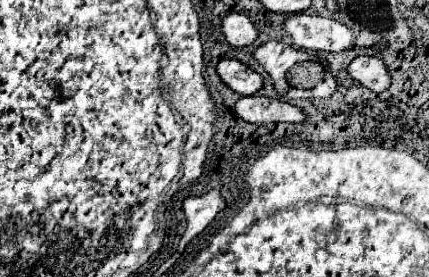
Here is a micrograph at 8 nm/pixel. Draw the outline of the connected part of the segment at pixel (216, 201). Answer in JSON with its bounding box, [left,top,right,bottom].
[178,190,226,252]

